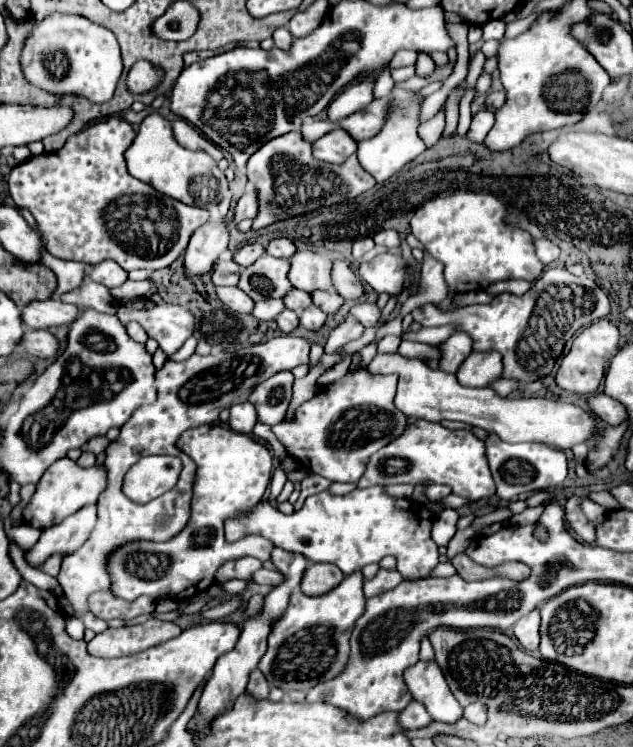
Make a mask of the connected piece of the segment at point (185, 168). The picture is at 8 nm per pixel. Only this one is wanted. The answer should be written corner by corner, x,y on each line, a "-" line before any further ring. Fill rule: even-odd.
152,113
148,115
138,129
136,139
126,149
126,163
132,177
146,181
162,195
174,197
186,205
210,207
212,203
220,203
228,191
228,181
224,173
218,169
216,161
204,151
190,151
172,135
172,125
164,117

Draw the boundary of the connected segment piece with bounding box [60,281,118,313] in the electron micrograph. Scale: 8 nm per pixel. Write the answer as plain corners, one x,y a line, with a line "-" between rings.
86,281
80,289
76,289
74,293
66,293
60,299
66,303
74,303
78,307
94,307
100,313
116,313
116,307
118,307
112,301
108,289
94,281

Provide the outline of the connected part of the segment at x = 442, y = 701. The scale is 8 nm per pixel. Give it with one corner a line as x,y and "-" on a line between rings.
434,659
410,665
404,671
404,681
412,697
426,707
434,721
454,723
462,717
462,707
448,689
448,683

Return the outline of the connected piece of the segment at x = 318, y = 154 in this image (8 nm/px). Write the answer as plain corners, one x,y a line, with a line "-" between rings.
332,129
312,143
314,159
324,163
342,165
352,153
356,153
356,141
342,129

